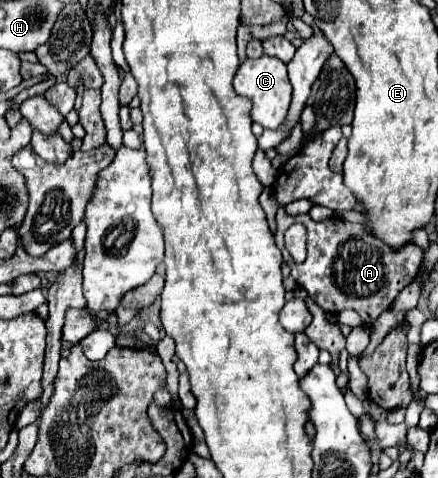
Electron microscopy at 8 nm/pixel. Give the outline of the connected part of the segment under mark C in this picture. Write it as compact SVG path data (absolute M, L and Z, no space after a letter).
M262 55L260 59L246 59L234 77L234 91L252 101L252 121L260 123L264 129L274 131L284 123L292 101L292 85L288 81L286 65L280 59L268 55Z

